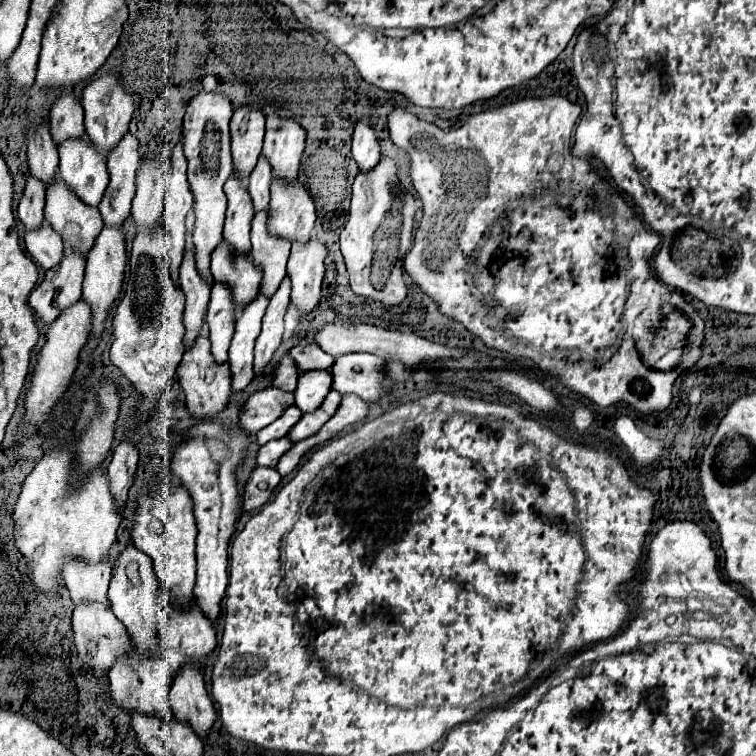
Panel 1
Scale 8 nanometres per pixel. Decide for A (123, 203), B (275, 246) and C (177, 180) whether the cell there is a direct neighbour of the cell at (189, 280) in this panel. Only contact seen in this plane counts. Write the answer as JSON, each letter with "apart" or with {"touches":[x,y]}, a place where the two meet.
{"A":"apart","B":"apart","C":{"touches":[183,258]}}

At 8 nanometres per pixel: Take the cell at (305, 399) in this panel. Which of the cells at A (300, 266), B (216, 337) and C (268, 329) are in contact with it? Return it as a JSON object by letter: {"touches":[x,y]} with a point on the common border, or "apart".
{"A":"apart","B":"apart","C":"apart"}

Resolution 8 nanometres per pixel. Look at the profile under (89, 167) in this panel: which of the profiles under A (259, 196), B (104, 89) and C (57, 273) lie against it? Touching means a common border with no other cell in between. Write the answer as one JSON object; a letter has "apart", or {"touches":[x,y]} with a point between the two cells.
{"A":"apart","B":{"touches":[95,147]},"C":"apart"}

